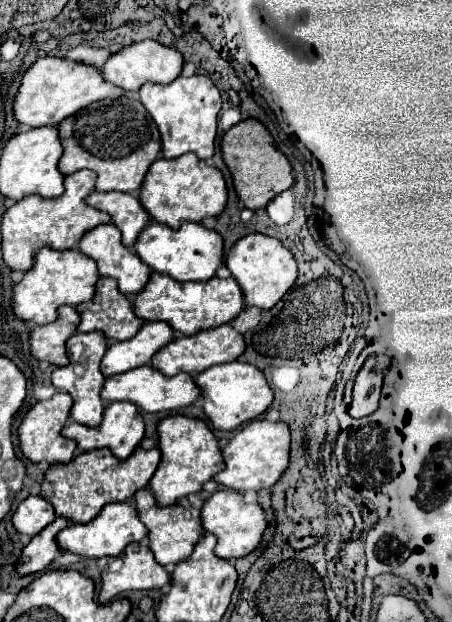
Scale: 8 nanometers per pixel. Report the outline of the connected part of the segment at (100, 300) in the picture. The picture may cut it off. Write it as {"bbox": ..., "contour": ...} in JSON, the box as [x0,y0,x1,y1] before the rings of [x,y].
{"bbox":[75,278,143,342],"contour":[[[101,278],[95,284],[95,296],[89,302],[77,304],[75,310],[81,316],[81,322],[77,326],[77,332],[103,332],[103,336],[109,342],[119,342],[119,340],[129,340],[139,332],[143,326],[143,320],[139,320],[133,312],[133,304],[117,290],[117,282],[113,278]]]}

